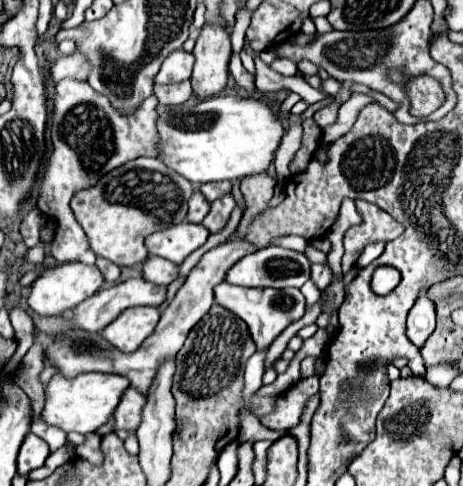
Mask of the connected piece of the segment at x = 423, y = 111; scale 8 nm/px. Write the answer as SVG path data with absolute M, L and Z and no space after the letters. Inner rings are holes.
M421 75L419 79L415 77L407 89L411 93L411 113L417 117L433 113L445 99L439 83L427 75Z

